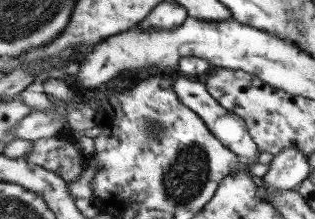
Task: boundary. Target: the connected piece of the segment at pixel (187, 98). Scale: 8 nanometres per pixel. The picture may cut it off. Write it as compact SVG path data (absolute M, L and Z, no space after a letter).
M179 77L173 81L173 91L177 95L177 100L188 109L193 110L209 128L209 131L235 155L247 158L248 163L255 163L261 151L252 137L249 135L245 122L236 113L224 109L217 101L208 93L207 87L202 79L192 77Z

